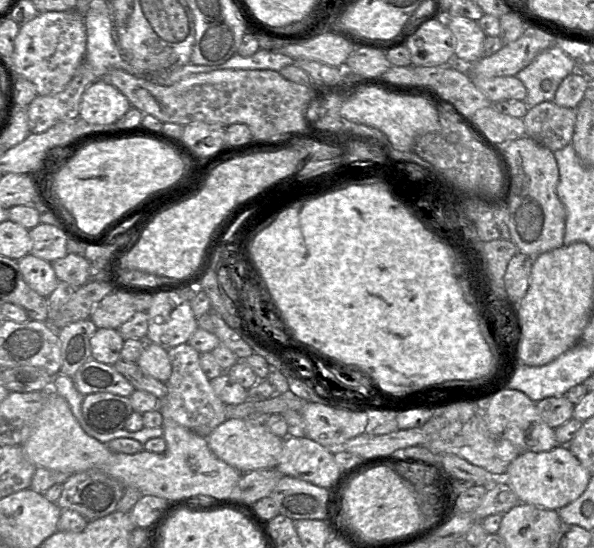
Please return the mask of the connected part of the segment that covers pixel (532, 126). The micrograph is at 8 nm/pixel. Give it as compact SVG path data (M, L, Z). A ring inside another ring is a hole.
M542 102L524 116L525 136L552 152L558 151L571 144L576 116L577 108Z

